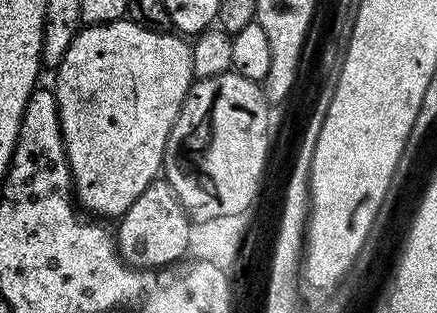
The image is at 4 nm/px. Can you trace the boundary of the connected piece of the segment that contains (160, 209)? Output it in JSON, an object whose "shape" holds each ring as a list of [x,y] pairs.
{"shape":[[[155,179],[151,185],[144,187],[140,199],[136,199],[136,203],[132,203],[132,207],[128,207],[128,211],[117,222],[118,256],[127,265],[147,271],[173,266],[187,256],[191,224],[169,182]]]}

